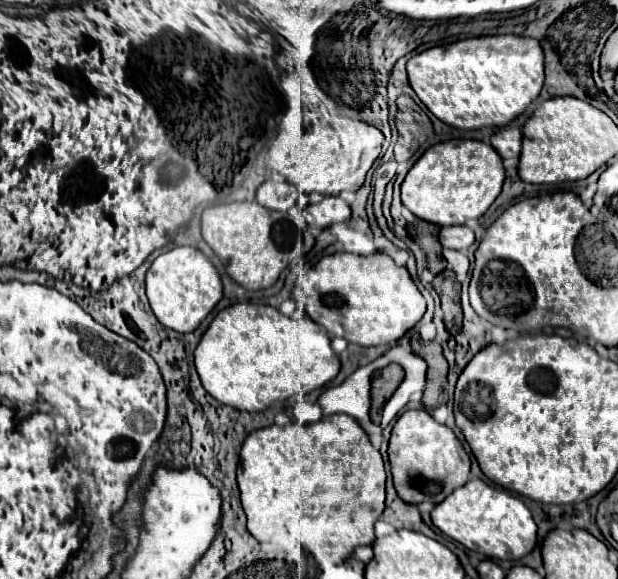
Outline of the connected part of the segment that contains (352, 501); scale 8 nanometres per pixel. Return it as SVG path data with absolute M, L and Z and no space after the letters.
M332 414L328 418L322 418L316 424L290 422L288 426L276 426L274 424L274 426L268 426L268 428L260 428L260 430L248 434L248 438L244 440L242 452L240 452L238 486L240 486L240 500L242 500L242 506L244 506L246 516L248 516L250 534L258 542L280 544L280 546L284 546L284 550L286 548L290 548L290 550L298 548L298 550L304 550L304 552L312 554L314 558L324 558L324 560L330 560L330 562L342 562L354 552L354 548L374 542L374 522L384 512L384 482L386 482L386 470L384 470L382 454L370 444L362 426L352 416L346 416L346 414Z

